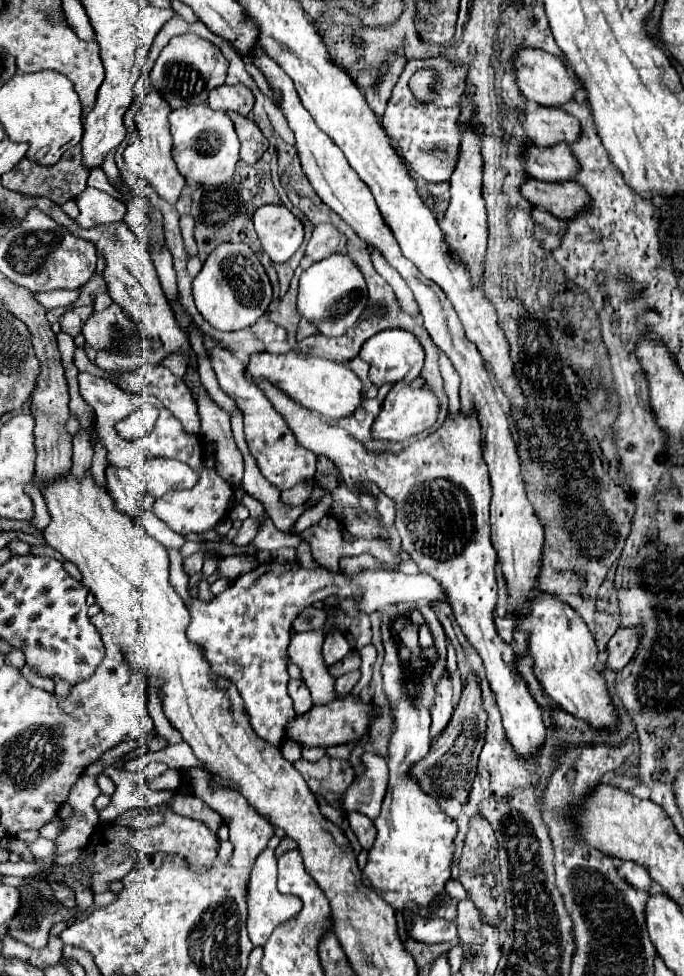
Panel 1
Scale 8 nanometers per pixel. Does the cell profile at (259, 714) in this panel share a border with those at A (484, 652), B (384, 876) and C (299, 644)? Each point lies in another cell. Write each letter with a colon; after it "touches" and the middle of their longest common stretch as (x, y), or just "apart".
A: touches (435, 582)
B: touches (401, 602)
C: touches (288, 646)

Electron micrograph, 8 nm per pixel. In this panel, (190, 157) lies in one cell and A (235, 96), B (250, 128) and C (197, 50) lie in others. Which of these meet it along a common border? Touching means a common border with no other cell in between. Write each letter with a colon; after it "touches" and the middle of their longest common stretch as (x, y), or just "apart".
A: touches (216, 109)
B: touches (236, 134)
C: touches (185, 106)

